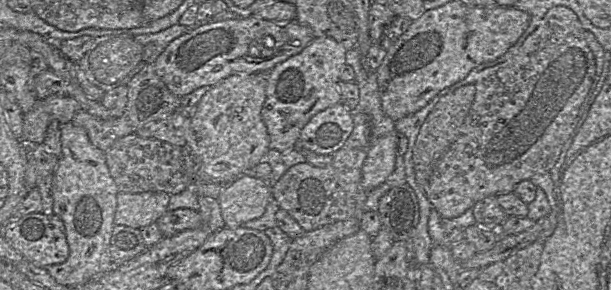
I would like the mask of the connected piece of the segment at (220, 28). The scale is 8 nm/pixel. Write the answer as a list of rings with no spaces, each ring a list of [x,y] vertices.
[[[255,16],[217,22],[201,22],[191,32],[171,41],[154,62],[156,74],[174,95],[182,97],[202,86],[212,87],[220,80],[243,73],[269,72],[278,63],[300,53],[315,37],[310,27],[296,19],[274,22]]]

